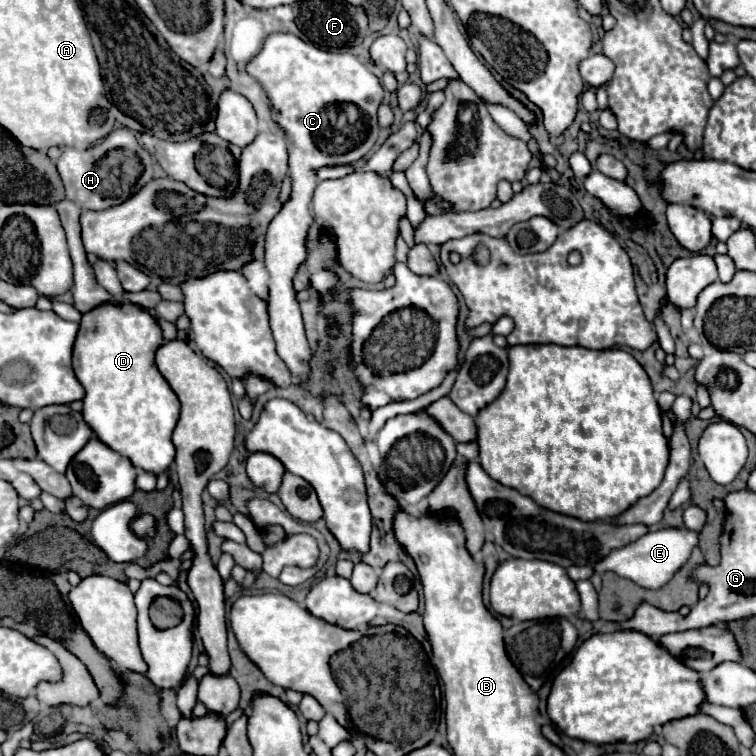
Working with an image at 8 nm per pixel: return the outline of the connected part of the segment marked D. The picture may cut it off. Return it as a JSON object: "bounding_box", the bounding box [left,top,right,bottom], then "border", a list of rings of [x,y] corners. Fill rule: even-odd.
{"bounding_box":[72,304,180,476],"border":[[[102,304],[82,316],[72,354],[76,378],[86,390],[84,422],[100,442],[128,456],[136,468],[156,476],[174,462],[172,432],[180,416],[180,402],[154,364],[154,352],[160,344],[162,330],[142,306]]]}

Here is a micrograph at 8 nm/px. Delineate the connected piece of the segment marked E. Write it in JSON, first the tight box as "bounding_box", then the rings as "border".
{"bounding_box":[596,528,698,590],"border":[[[664,528],[656,532],[644,534],[636,544],[628,544],[628,548],[620,548],[620,552],[612,552],[612,556],[606,556],[596,564],[596,572],[616,572],[622,578],[628,578],[642,588],[656,590],[662,588],[680,568],[682,564],[690,558],[692,548],[698,544],[698,534],[690,532],[686,528]]]}

